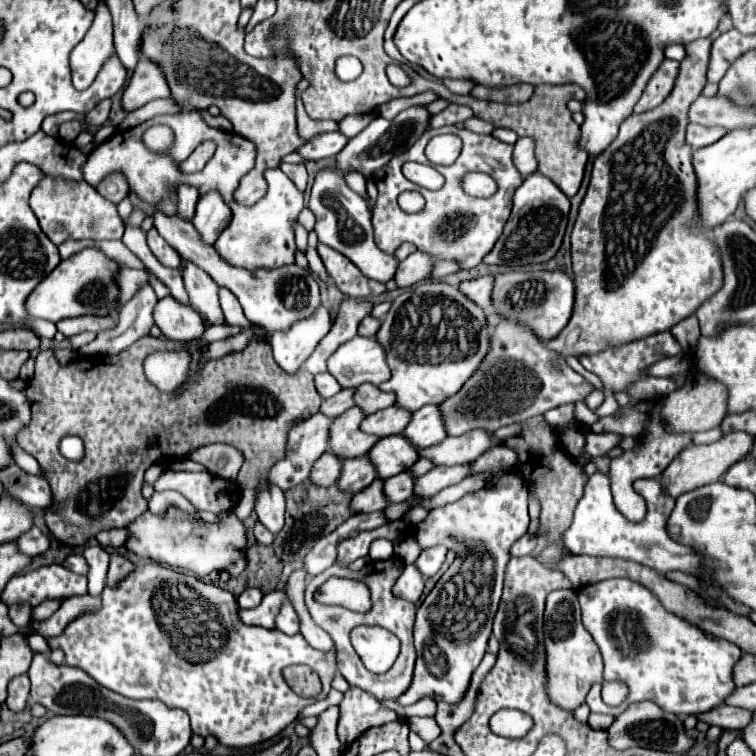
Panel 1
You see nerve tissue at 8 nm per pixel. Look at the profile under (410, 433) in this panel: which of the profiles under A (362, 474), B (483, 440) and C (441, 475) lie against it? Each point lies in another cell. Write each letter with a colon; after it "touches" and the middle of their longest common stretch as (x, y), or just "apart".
A: apart
B: touches (433, 444)
C: apart

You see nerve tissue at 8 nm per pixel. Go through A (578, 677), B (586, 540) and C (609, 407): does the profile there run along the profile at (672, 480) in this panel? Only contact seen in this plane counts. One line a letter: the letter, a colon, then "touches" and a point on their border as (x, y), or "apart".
A: apart
B: touches (664, 491)
C: apart

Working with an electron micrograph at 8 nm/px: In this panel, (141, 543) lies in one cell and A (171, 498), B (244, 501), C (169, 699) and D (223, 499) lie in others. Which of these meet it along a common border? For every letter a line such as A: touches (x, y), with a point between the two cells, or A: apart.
A: touches (178, 508)
B: touches (237, 516)
C: touches (179, 570)
D: touches (224, 511)

